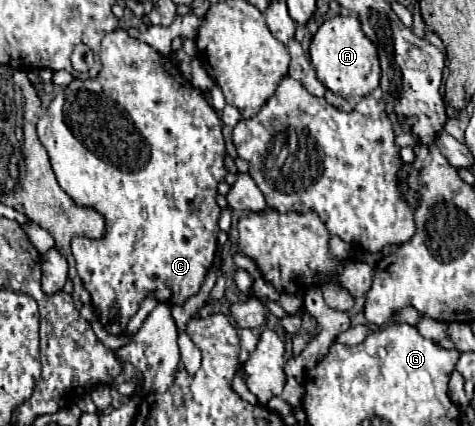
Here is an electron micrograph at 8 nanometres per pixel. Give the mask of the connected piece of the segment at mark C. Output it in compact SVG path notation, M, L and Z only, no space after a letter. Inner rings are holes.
M121 28L109 32L103 36L101 42L101 62L103 62L103 70L99 72L97 78L93 80L73 80L63 92L59 92L55 96L55 100L49 104L45 116L37 122L37 134L41 144L47 148L49 158L51 158L51 166L53 172L57 176L59 186L79 204L79 206L93 206L99 214L103 214L105 218L105 228L107 234L99 240L95 240L95 250L73 250L73 258L75 258L75 268L83 280L85 290L91 294L91 302L93 308L99 316L99 320L103 324L111 324L113 318L117 322L123 322L123 326L129 322L129 318L139 310L139 304L143 298L155 294L159 302L165 304L183 304L187 298L191 298L193 294L199 292L207 270L213 264L215 258L215 250L217 250L217 234L219 226L217 226L217 218L219 218L219 206L215 202L217 196L217 184L225 178L227 168L223 164L223 154L225 154L225 142L221 136L221 128L223 122L217 116L217 112L213 110L213 106L207 102L207 98L203 96L201 90L195 90L179 72L179 68L175 68L175 64L167 58L161 56L157 50L153 50L149 44L141 42L141 40L133 40L129 38L129 34ZM117 306L117 314L111 318L109 310Z

